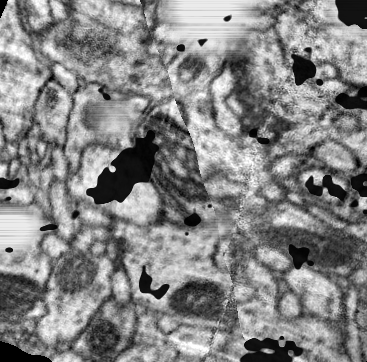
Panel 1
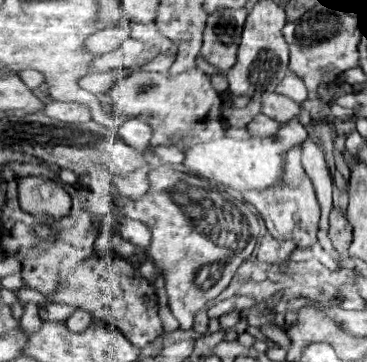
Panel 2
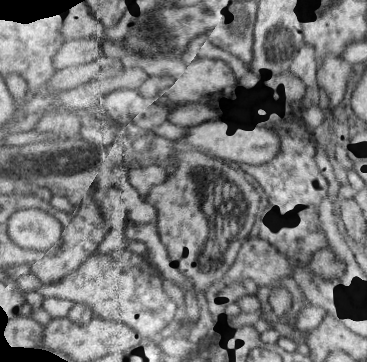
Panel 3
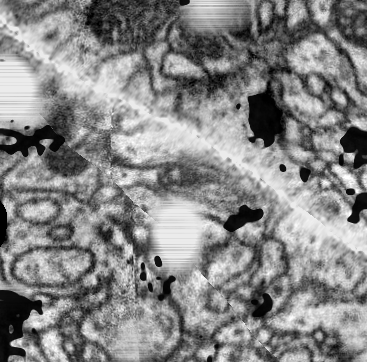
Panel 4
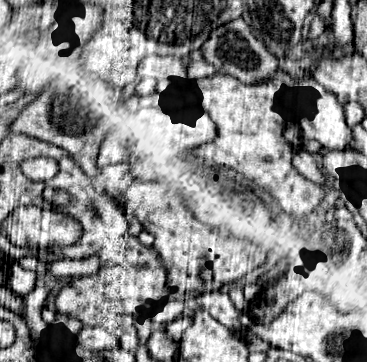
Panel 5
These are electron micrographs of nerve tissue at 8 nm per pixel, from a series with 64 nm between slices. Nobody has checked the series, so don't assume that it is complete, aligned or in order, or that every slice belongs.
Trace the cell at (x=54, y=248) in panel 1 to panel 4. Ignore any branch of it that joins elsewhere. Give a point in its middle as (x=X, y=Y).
(x=266, y=14)

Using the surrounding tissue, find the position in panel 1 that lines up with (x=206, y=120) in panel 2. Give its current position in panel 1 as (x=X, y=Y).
(x=142, y=251)

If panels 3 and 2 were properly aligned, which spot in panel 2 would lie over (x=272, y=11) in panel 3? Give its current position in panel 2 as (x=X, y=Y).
(x=259, y=31)

